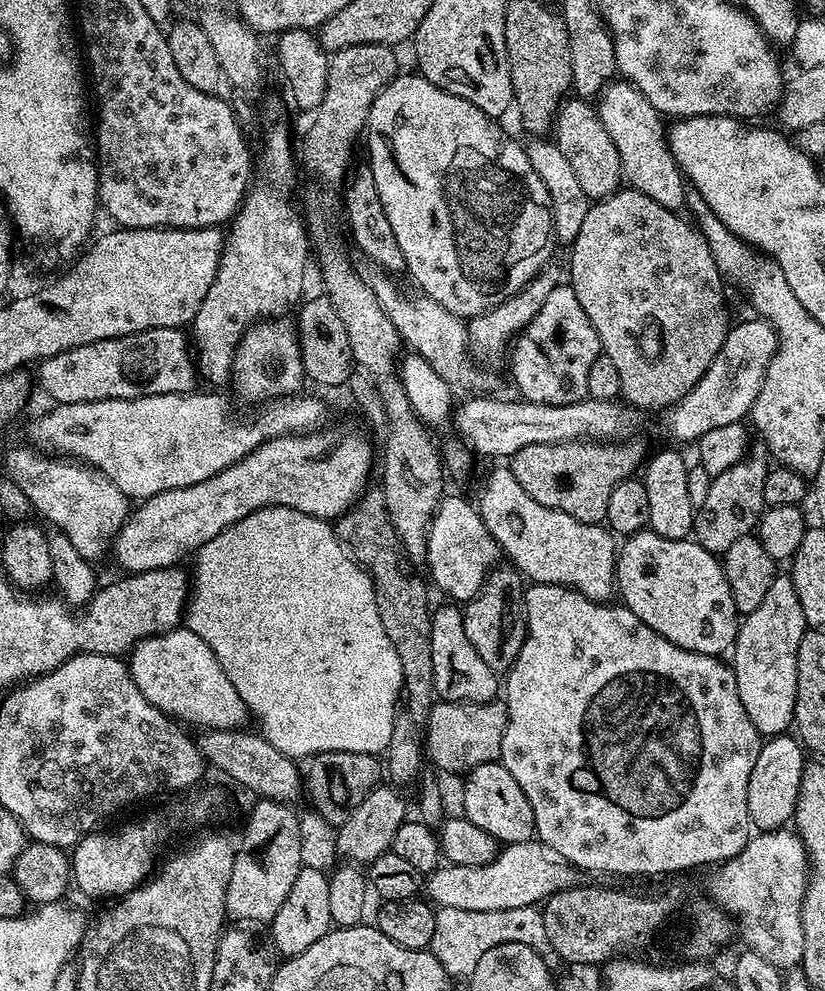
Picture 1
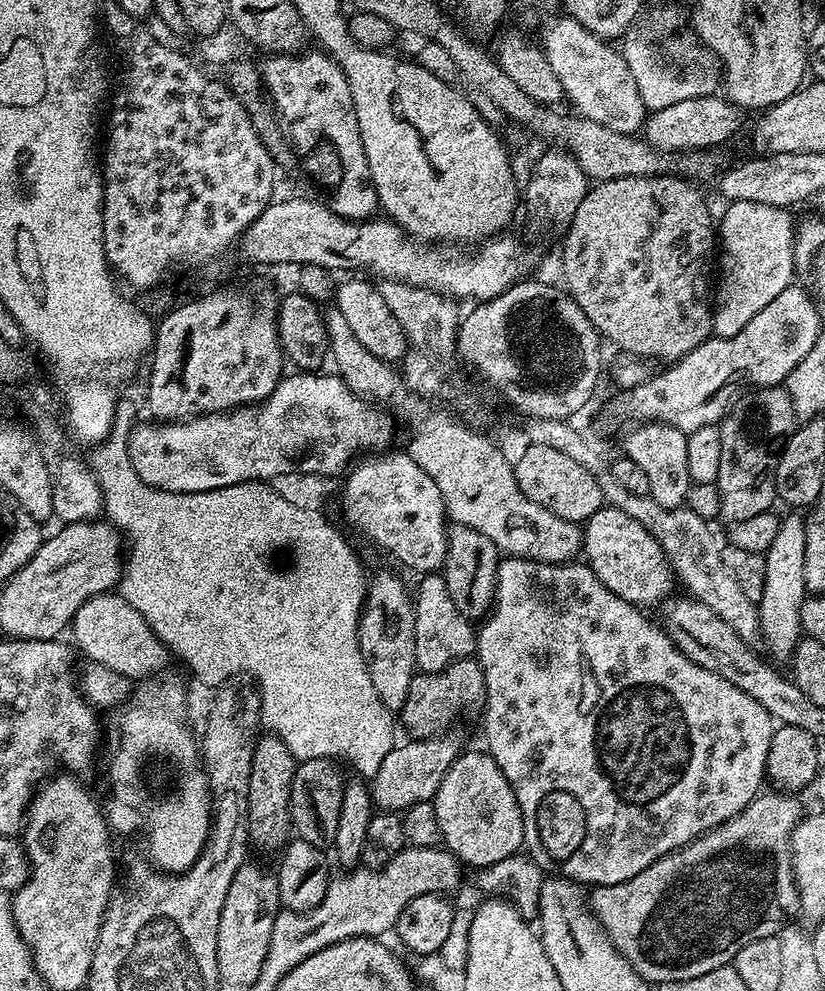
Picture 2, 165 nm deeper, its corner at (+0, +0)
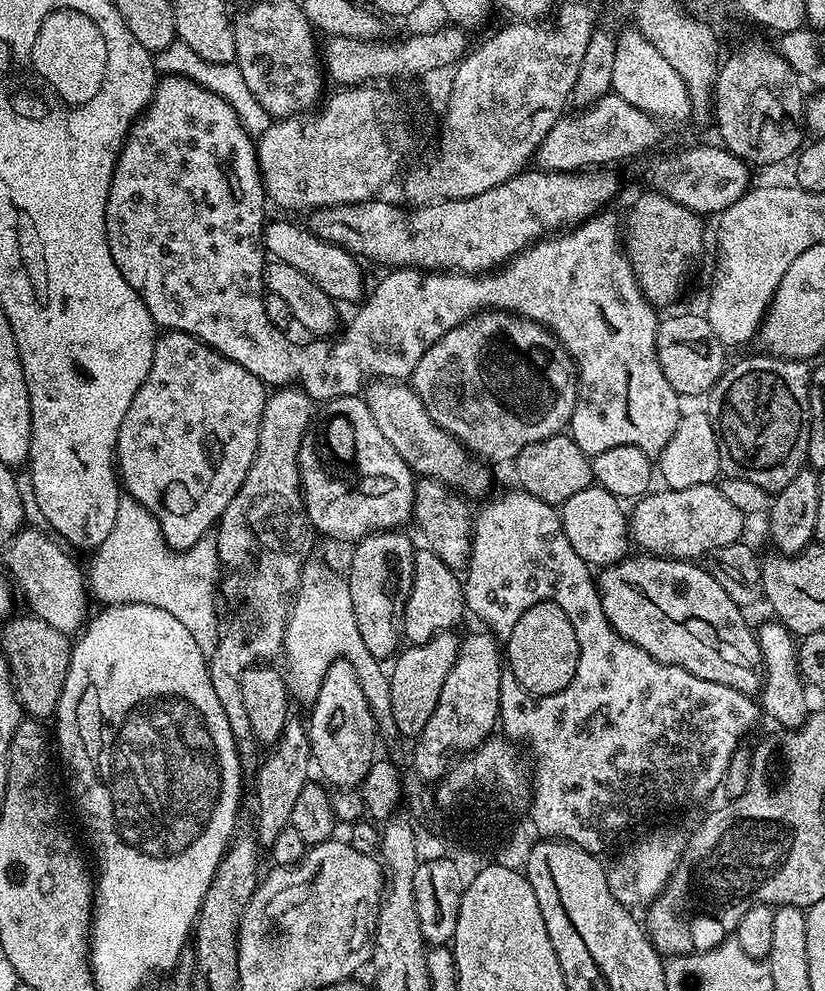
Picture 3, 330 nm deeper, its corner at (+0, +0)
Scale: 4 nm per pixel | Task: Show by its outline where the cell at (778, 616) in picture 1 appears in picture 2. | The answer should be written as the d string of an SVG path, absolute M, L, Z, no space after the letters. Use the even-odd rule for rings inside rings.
M790 514L794 516L784 516L778 526L778 534L774 534L774 542L762 553L766 562L766 587L762 589L762 598L759 602L760 609L760 634L763 643L769 644L778 655L784 658L791 657L792 651L796 649L796 643L802 639L802 629L800 626L800 611L806 599L804 587L806 578L804 577L803 560L806 555L806 526L804 516L800 514Z

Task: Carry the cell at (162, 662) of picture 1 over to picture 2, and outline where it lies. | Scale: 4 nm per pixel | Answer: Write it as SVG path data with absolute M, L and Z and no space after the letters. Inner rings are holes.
M115 591L100 592L97 596L91 596L86 602L82 602L82 606L74 614L70 625L70 633L76 639L75 647L85 652L88 660L98 662L102 666L106 666L110 670L114 670L118 674L129 678L137 678L136 676L148 676L144 678L152 678L167 666L170 661L170 653L168 647L156 637L154 630L150 630L150 626L146 622L146 618L142 618L142 614L138 614L138 610L134 610L134 606L130 606Z

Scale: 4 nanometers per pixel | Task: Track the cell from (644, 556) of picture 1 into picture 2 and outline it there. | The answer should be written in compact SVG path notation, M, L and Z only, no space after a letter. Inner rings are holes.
M605 506L589 517L583 525L584 542L582 556L594 574L618 598L637 606L644 604L663 605L664 601L673 595L672 584L674 575L670 562L658 546L658 542L642 526L642 522L634 522L630 514L622 510Z

